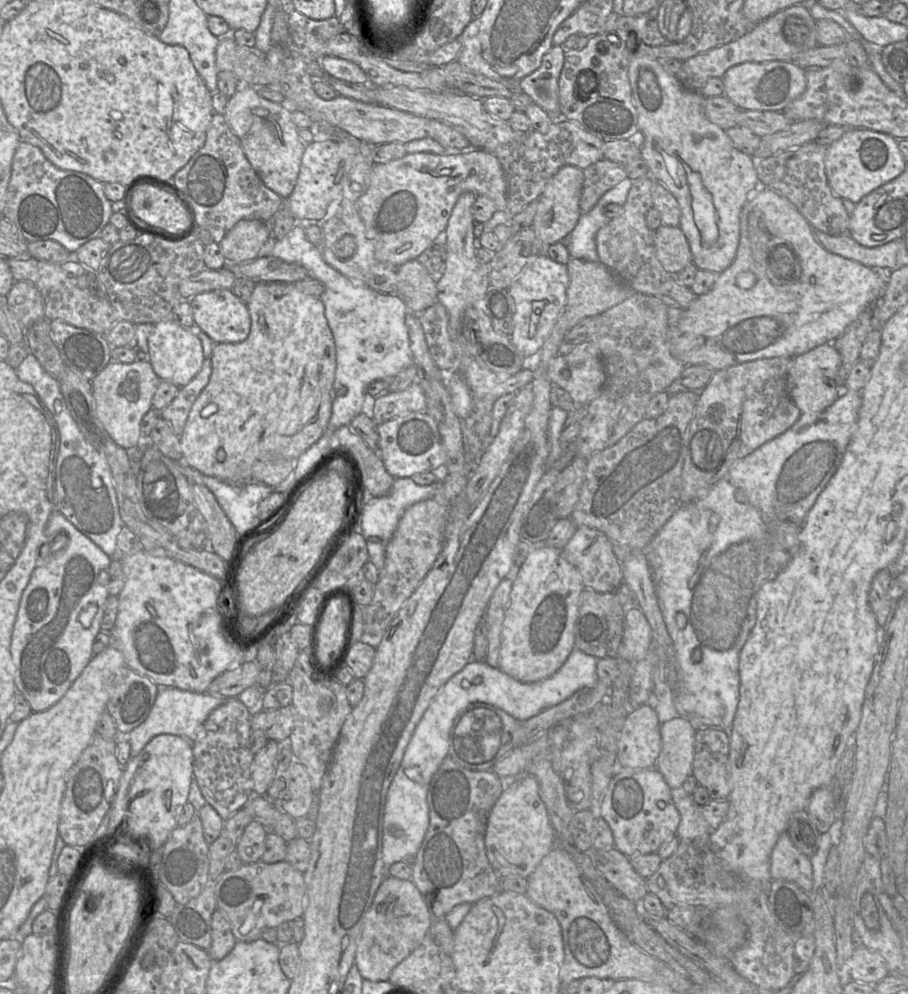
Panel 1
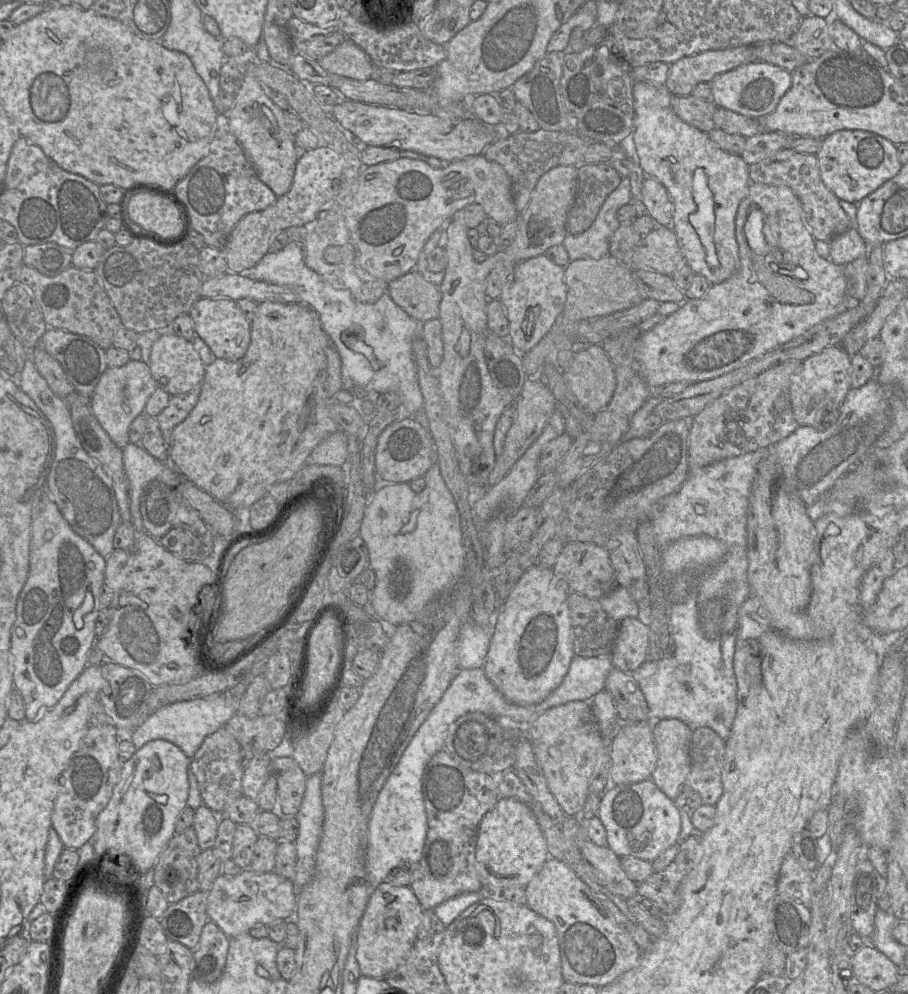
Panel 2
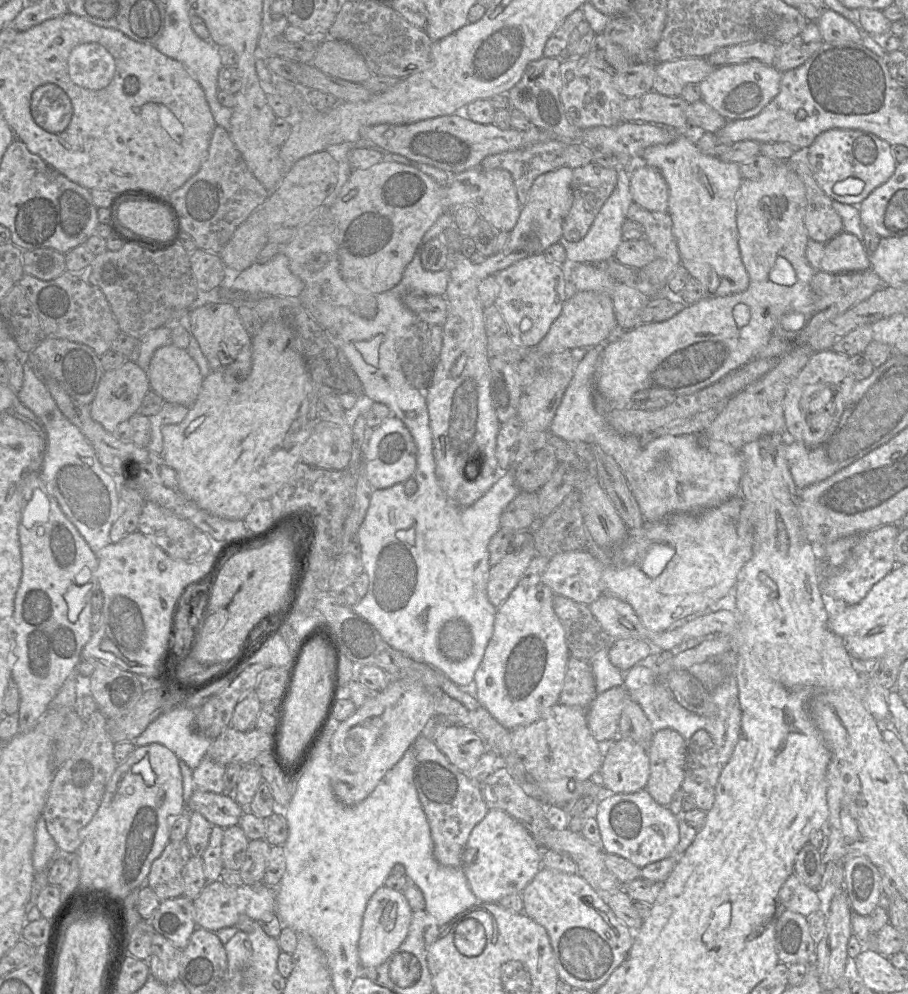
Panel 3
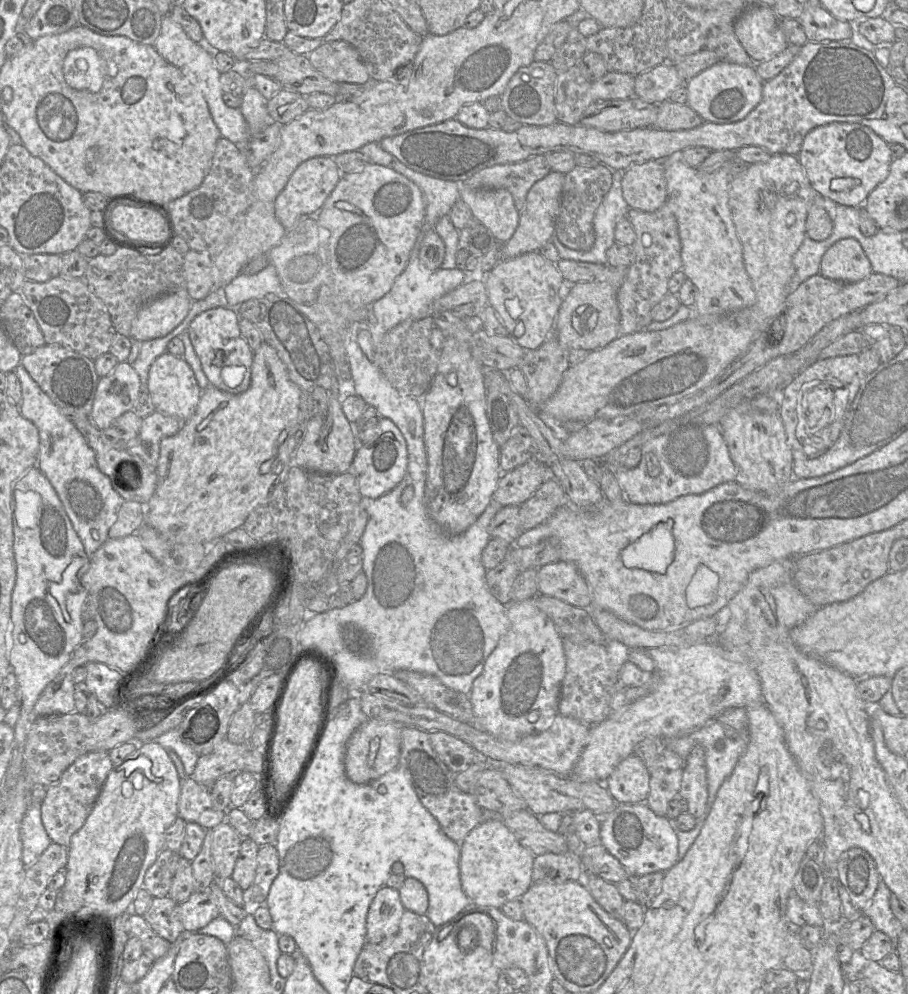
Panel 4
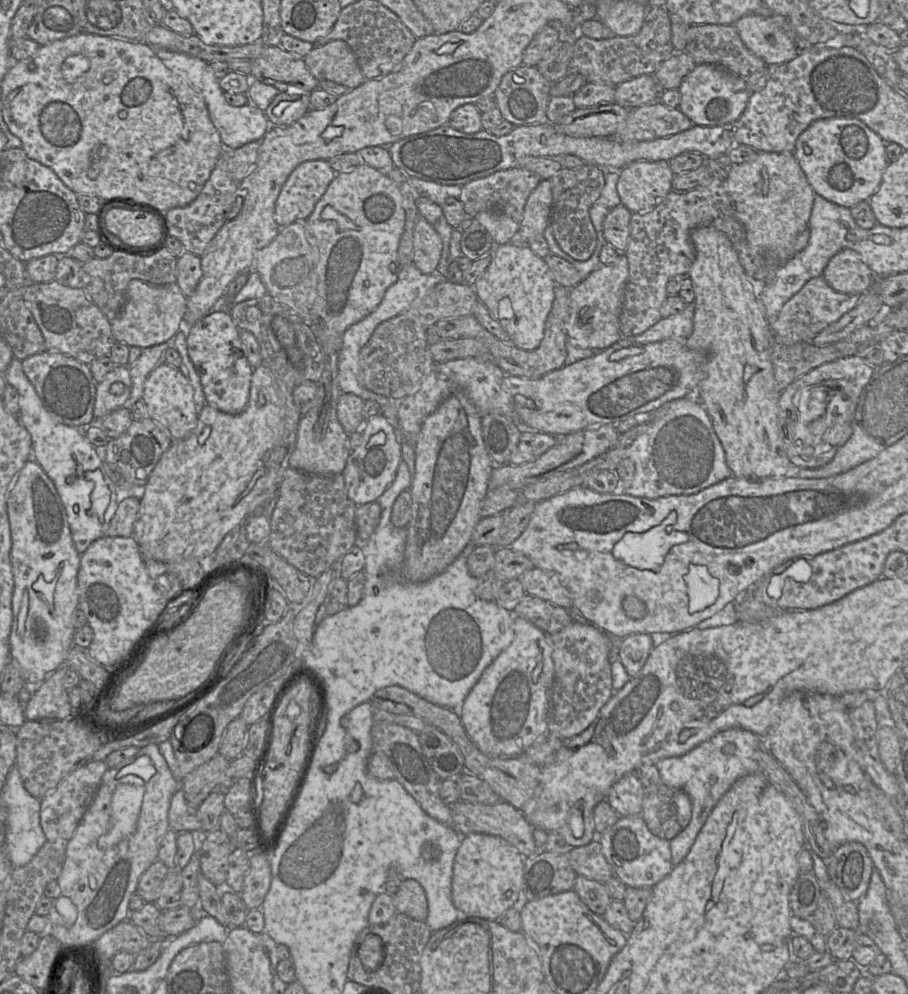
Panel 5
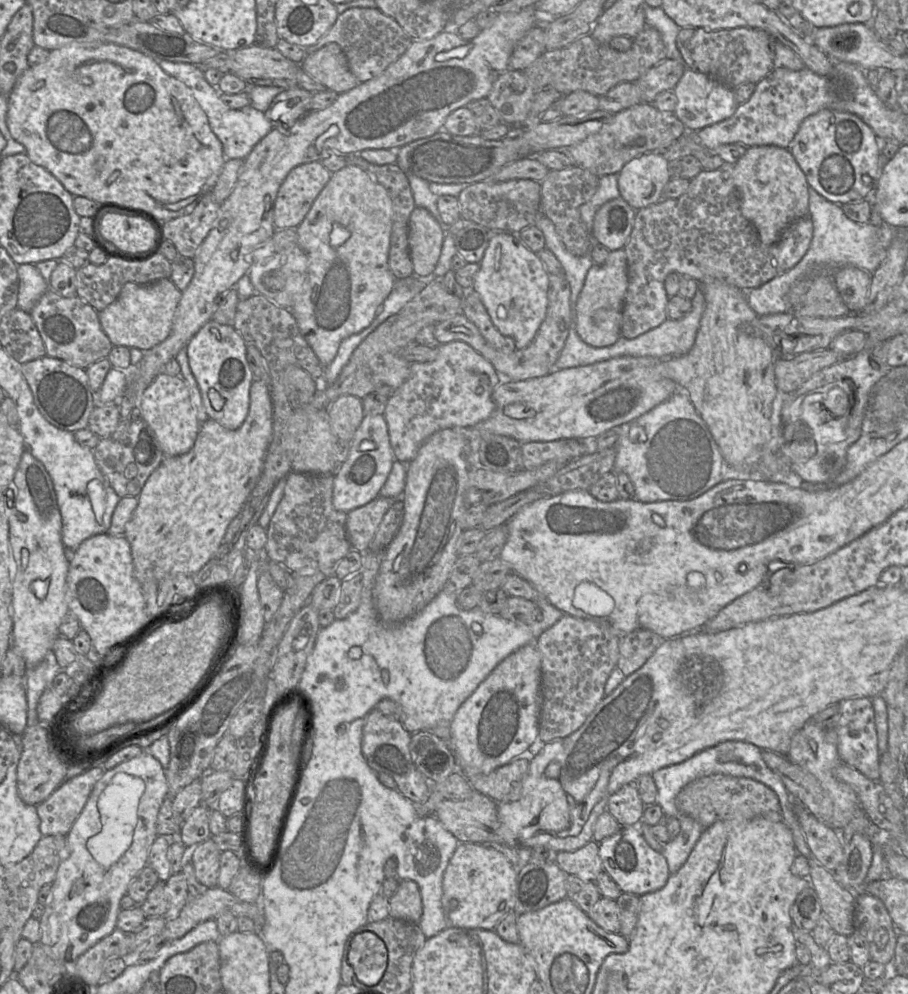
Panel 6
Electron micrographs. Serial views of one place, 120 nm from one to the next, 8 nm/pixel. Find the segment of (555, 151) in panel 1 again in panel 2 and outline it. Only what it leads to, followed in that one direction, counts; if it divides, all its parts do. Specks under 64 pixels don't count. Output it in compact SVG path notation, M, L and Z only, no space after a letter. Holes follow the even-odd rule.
M539 129L536 132L518 131L512 135L501 133L483 155L488 161L501 165L510 177L514 204L520 214L526 209L538 180L556 166L573 165L579 168L587 146L588 141L579 134Z

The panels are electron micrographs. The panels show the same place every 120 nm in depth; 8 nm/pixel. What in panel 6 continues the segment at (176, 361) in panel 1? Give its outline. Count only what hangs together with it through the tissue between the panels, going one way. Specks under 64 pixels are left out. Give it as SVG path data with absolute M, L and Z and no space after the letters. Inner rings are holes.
M158 374L139 400L141 418L156 435L165 456L187 453L194 445L201 423L190 400L188 387L182 376Z

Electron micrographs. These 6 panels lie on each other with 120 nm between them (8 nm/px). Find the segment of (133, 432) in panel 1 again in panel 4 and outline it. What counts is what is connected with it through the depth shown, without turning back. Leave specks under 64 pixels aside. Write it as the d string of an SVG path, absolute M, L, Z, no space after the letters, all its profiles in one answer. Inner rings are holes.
M119 362L110 374L98 381L91 421L99 430L113 426L118 417L132 411L140 394L139 375L128 362Z

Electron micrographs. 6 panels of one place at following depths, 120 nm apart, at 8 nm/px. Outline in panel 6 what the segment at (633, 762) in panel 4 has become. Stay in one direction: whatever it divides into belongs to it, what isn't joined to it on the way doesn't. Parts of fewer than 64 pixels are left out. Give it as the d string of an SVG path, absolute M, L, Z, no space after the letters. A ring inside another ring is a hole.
M635 783L622 786L609 798L607 810L623 826L638 826L642 822L645 804Z

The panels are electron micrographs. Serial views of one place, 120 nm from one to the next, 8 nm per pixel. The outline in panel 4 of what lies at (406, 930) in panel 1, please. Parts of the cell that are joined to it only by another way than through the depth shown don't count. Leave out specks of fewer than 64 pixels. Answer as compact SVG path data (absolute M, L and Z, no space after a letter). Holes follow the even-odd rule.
M381 887L373 898L366 920L366 942L379 943L394 935L398 929L405 908L399 890Z

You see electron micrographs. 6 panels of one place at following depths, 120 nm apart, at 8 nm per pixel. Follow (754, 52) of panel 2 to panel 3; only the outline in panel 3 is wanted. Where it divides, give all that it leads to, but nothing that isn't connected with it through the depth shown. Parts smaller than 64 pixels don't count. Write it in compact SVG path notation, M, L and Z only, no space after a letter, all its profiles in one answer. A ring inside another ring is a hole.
M704 57L683 58L655 66L653 91L669 97L680 96L687 84L700 84L717 68Z

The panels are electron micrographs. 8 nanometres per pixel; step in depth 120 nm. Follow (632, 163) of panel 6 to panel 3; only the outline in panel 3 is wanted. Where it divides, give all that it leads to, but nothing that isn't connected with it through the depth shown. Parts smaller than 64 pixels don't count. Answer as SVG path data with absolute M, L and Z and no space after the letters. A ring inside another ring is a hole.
M638 163L630 173L630 193L633 202L651 212L667 212L669 188L655 168Z

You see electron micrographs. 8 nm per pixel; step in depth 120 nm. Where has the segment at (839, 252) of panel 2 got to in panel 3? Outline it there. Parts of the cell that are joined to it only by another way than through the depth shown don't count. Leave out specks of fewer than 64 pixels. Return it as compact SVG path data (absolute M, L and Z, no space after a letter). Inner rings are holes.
M842 231L825 247L821 270L830 273L857 272L871 268L863 242L854 234Z

